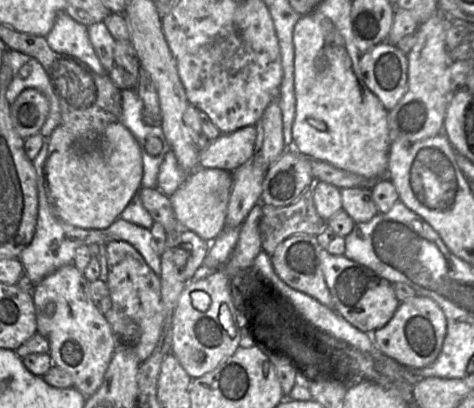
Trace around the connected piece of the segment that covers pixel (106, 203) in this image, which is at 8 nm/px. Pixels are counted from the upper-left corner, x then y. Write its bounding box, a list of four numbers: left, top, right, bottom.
[43,122,142,229]

